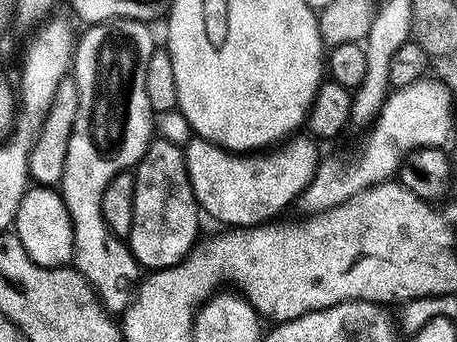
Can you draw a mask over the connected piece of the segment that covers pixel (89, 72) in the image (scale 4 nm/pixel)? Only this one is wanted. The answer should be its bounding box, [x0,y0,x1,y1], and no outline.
[59,19,155,313]

